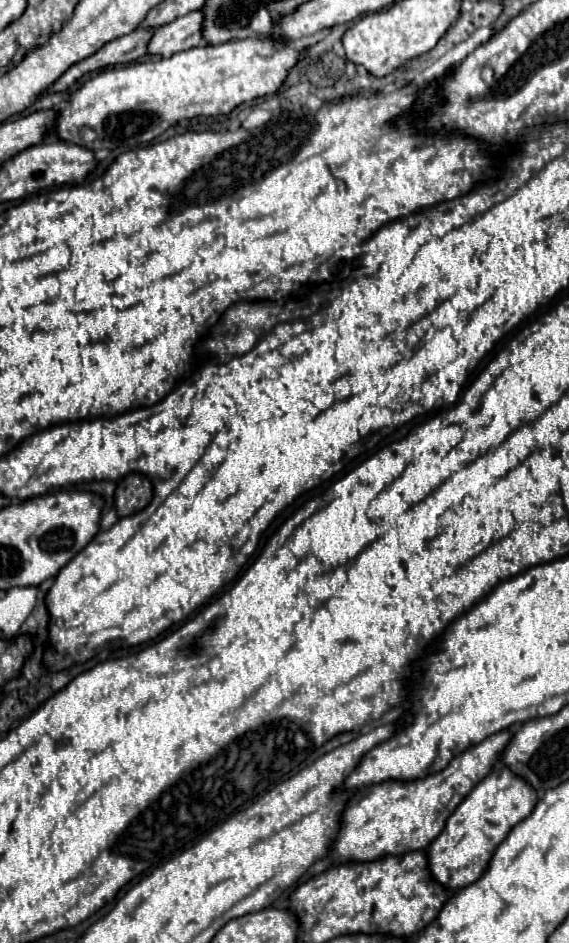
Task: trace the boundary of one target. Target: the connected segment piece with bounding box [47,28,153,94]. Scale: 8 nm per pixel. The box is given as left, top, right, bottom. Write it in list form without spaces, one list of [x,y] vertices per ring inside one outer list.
[[[133,30],[131,34],[125,34],[121,38],[115,38],[111,42],[107,42],[103,48],[99,48],[95,54],[83,58],[81,62],[73,64],[67,72],[63,72],[49,88],[47,94],[53,92],[65,92],[69,90],[75,80],[79,80],[83,74],[107,68],[107,66],[115,66],[115,64],[129,64],[139,60],[141,56],[145,56],[147,52],[147,42],[151,38],[153,30]]]

